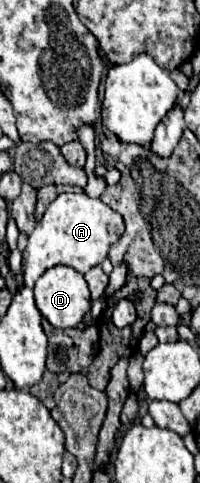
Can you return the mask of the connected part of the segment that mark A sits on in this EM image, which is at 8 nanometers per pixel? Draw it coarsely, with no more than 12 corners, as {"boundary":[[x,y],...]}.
{"boundary":[[86,193],[58,195],[22,253],[24,285],[102,263],[124,223]]}

